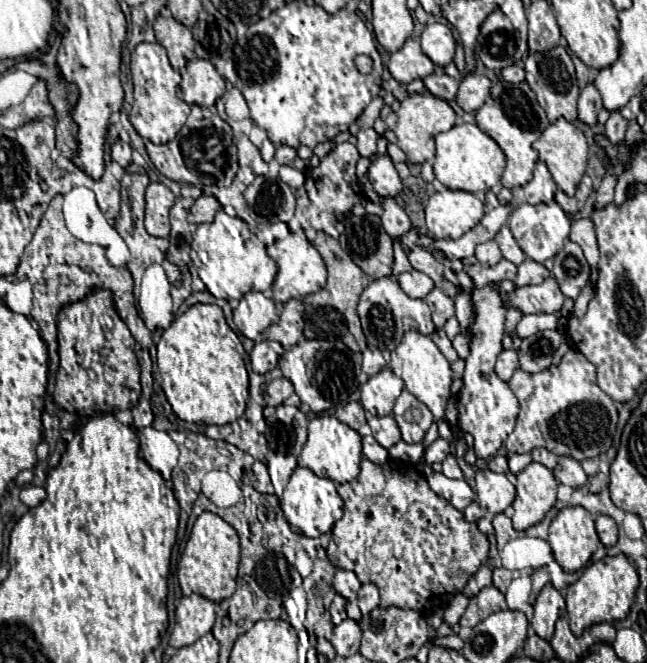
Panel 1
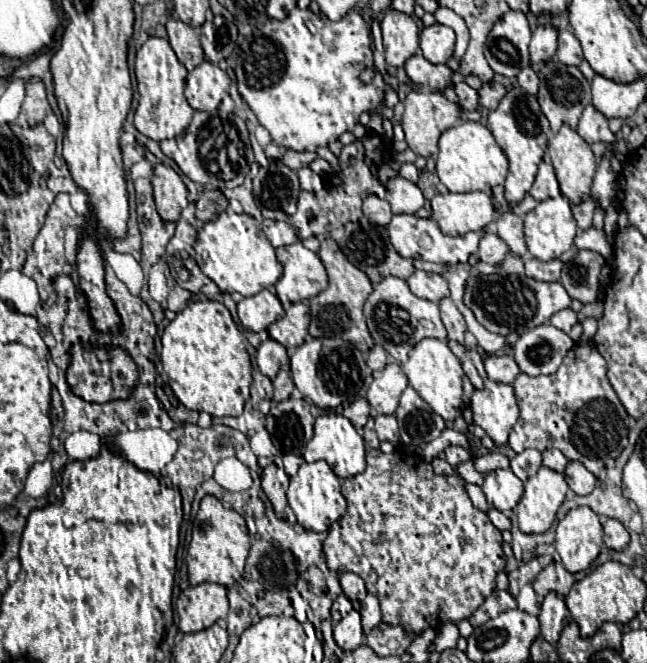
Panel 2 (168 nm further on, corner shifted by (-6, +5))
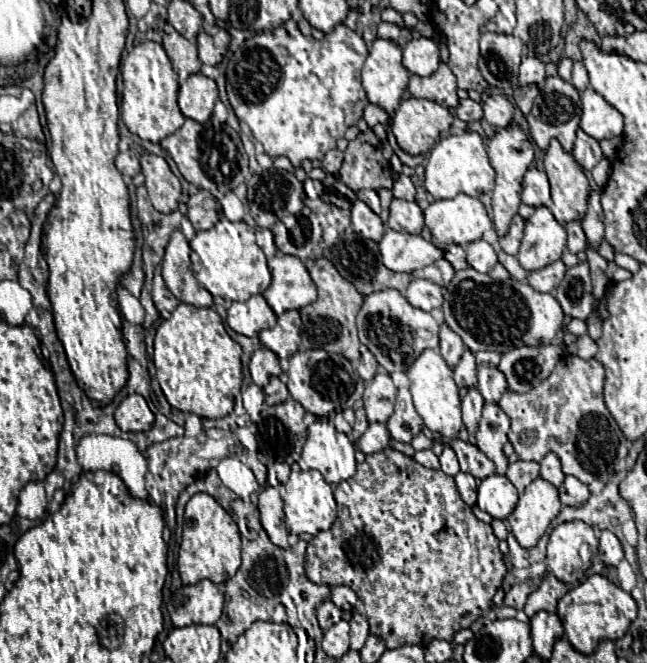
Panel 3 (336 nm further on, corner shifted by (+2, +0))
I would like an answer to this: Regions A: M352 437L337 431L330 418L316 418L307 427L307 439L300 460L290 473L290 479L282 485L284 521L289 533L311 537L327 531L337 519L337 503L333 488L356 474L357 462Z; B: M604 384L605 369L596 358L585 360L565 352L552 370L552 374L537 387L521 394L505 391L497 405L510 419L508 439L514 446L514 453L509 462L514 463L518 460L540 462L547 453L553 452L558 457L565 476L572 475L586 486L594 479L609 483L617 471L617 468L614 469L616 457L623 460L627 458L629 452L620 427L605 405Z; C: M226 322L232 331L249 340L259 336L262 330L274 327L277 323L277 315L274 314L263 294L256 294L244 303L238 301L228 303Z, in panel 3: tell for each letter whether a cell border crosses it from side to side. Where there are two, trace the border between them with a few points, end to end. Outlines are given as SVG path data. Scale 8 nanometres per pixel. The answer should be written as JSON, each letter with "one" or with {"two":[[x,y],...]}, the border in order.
{"A":{"two":[[297,468],[317,470],[333,487]]},"B":"one","C":"one"}

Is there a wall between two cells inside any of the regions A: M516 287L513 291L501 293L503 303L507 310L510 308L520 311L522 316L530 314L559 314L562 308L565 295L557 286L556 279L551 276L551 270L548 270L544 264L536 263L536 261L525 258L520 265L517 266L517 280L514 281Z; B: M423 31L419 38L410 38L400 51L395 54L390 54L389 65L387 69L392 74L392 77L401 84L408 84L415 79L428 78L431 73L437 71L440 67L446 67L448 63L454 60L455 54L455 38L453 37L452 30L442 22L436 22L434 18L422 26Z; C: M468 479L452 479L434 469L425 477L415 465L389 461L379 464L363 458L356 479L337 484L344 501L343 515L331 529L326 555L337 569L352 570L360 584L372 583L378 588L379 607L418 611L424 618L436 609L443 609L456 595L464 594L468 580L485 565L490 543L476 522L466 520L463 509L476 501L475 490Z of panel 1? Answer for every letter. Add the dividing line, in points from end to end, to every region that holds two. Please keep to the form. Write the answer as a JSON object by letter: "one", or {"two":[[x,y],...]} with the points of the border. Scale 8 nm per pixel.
{"A":{"two":[[551,276],[548,276],[538,284],[516,286]]},"B":{"two":[[418,39],[421,51],[436,66]]},"C":{"two":[[427,477],[428,485],[437,494],[443,496],[456,508],[462,510]]}}

